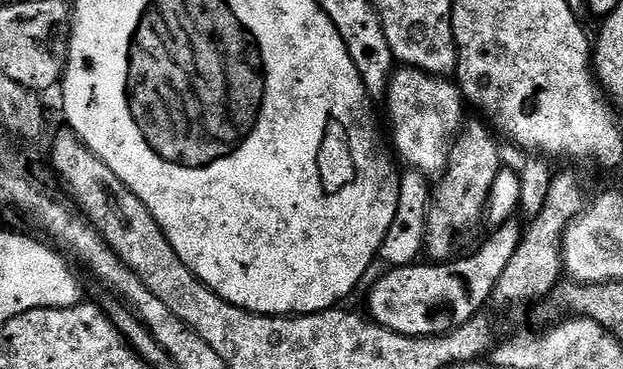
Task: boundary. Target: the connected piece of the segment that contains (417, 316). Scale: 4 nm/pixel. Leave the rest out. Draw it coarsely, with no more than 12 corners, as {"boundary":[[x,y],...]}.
{"boundary":[[519,217],[479,252],[389,269],[377,326],[411,338],[468,323],[523,238]]}

